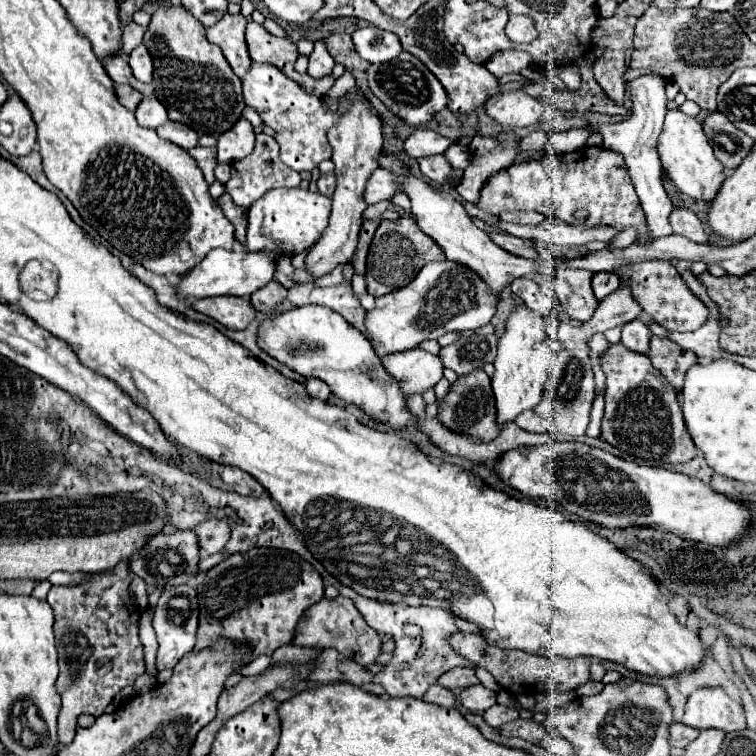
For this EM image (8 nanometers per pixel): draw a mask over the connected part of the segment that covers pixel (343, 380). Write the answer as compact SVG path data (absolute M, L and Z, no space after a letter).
M317 304L295 306L263 320L257 336L257 346L263 352L305 378L321 378L329 384L331 392L347 404L355 404L365 414L387 422L391 428L417 430L397 382L393 382L381 366L371 342L357 328L349 326L341 314Z

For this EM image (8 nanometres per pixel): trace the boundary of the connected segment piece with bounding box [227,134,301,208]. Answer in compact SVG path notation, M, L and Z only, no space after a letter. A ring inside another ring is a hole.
M257 134L255 140L255 150L241 162L235 162L231 166L231 180L227 182L227 192L231 194L233 202L241 208L249 208L253 202L257 202L265 192L285 186L285 188L293 188L299 186L301 176L299 172L295 172L293 168L285 166L279 158L279 144L275 142L275 138L267 136L267 134Z

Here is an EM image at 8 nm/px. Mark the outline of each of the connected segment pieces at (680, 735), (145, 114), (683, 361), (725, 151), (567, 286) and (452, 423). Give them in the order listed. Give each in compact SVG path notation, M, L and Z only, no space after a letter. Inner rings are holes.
M673 722L669 724L669 738L671 738L671 746L675 748L685 748L689 742L693 742L697 738L697 732L695 728L689 728L681 722Z
M143 98L135 110L135 118L145 128L157 128L167 122L167 110L157 98Z
M651 336L647 356L655 366L655 370L659 370L677 392L681 392L685 372L693 364L697 364L697 356L693 352L681 350L669 338L659 338L659 336Z
M721 112L709 114L703 122L703 130L715 150L717 160L729 170L735 170L753 148L753 138L737 130Z
M573 268L569 272L571 274L557 274L555 278L555 290L557 290L559 302L573 320L587 322L599 304L591 290L593 272L573 270Z
M471 370L465 376L459 376L447 396L439 400L439 414L441 424L449 430L455 430L457 434L465 434L471 438L477 438L481 442L491 442L493 438L499 436L501 428L495 422L495 402L493 402L493 392L491 392L491 378L483 370Z

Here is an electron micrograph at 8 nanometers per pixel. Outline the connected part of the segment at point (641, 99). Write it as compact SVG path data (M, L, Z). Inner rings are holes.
M641 76L635 78L631 82L631 114L619 122L619 124L611 124L607 126L605 132L601 132L603 136L603 146L609 150L615 150L619 154L623 154L627 166L629 166L629 174L631 180L635 184L637 196L641 200L641 208L647 216L647 228L651 232L653 238L661 238L661 236L669 236L673 234L673 228L669 224L669 214L673 212L673 202L669 198L669 194L663 188L663 180L661 180L661 160L657 154L657 138L661 134L661 126L663 126L663 118L665 118L665 88L663 88L663 80L661 76Z

